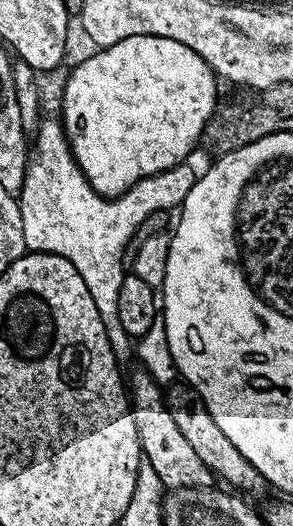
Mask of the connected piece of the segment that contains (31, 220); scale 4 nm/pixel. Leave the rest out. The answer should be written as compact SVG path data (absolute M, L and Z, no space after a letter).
M47 118L42 120L36 130L36 141L33 141L32 155L28 158L23 175L23 187L17 194L21 211L21 227L25 231L25 243L32 253L52 253L61 255L77 267L81 279L85 279L85 287L89 287L89 295L93 295L93 303L97 303L97 311L107 328L107 336L115 339L123 333L121 319L117 319L117 295L121 292L121 283L125 276L125 250L131 237L149 219L149 215L163 213L172 209L178 210L183 204L185 195L193 191L197 180L197 169L191 163L180 163L171 169L155 173L151 177L141 179L126 193L114 199L99 196L95 188L88 183L87 177L80 171L67 140L66 130L60 120Z

